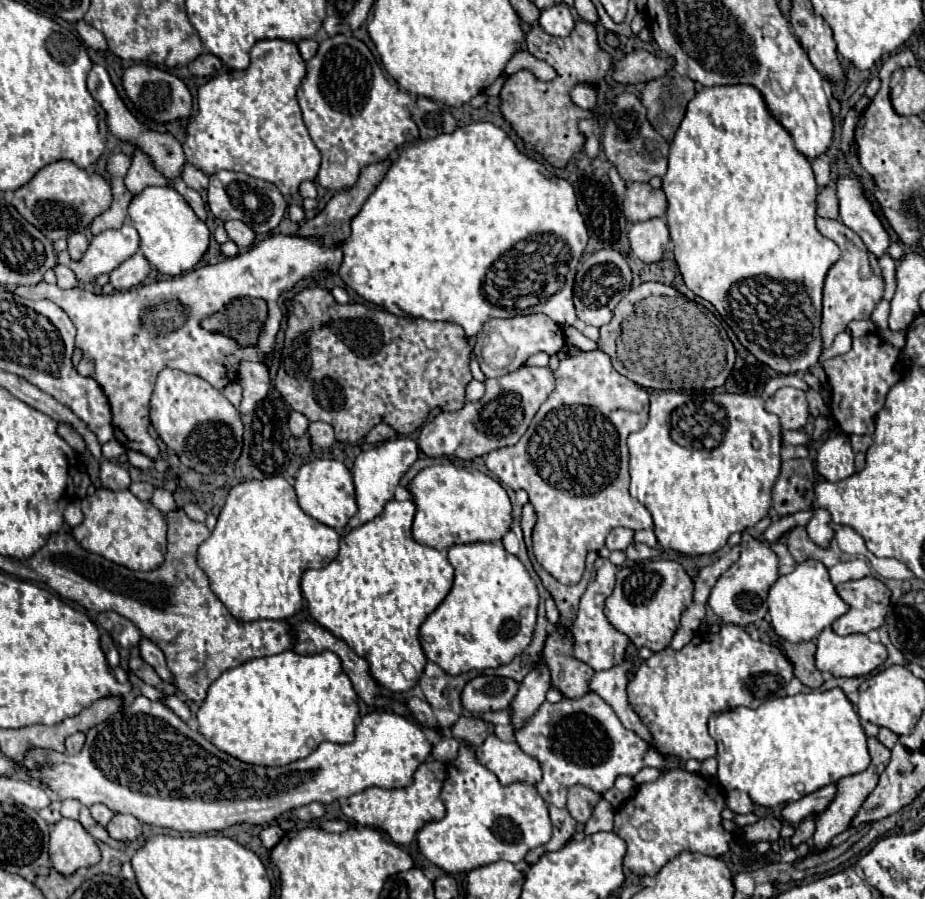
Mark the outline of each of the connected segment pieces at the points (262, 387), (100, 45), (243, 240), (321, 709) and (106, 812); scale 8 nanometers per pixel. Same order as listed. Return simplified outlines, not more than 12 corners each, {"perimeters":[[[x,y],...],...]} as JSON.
{"perimeters":[[[244,361],[238,385],[240,415],[250,413],[270,389],[268,367]],[[86,21],[76,23],[76,31],[92,49],[106,49],[106,39]],[[238,219],[224,223],[238,247],[250,247],[256,233]],[[336,653],[224,671],[198,709],[220,751],[264,767],[352,743]],[[102,803],[92,805],[90,813],[100,825],[108,825],[114,811]]]}

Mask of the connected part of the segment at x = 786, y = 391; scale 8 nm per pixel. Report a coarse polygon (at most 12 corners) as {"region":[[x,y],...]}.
{"region":[[780,387],[766,411],[784,431],[802,429],[810,417],[804,391]]}

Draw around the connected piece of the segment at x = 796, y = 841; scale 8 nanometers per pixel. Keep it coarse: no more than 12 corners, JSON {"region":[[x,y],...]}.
{"region":[[814,819],[798,823],[790,847],[808,843],[814,835]]}

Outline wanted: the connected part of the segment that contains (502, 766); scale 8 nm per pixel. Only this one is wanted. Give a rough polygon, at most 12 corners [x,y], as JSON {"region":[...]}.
{"region":[[490,735],[474,755],[502,785],[542,779],[540,761]]}

